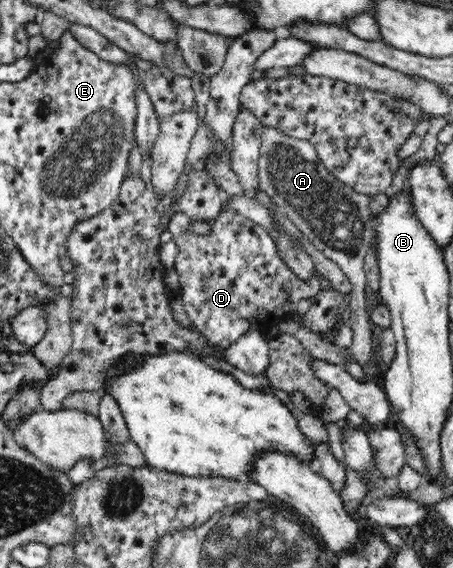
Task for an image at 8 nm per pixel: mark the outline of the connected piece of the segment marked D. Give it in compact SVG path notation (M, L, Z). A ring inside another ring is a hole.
M227 203L222 204L221 212L215 218L205 221L205 224L211 224L211 234L192 234L189 226L197 221L181 211L177 211L170 218L167 229L173 235L172 241L178 246L178 254L172 267L179 275L180 288L177 294L182 297L184 310L194 328L215 348L229 348L249 330L257 330L262 334L270 332L279 322L295 314L299 300L312 298L319 292L320 275L316 269L307 282L299 280L279 255L277 245L267 229L245 218L241 213L231 211Z

